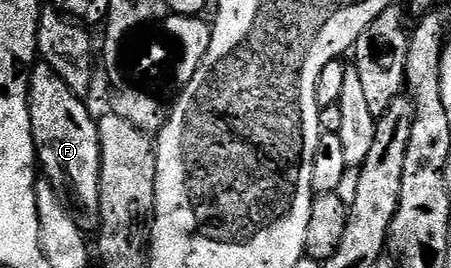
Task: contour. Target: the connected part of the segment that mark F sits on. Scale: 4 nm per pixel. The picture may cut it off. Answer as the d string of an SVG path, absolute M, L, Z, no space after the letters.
M40 61L32 68L28 108L39 170L58 193L58 201L70 213L74 225L85 233L96 233L100 229L100 129L84 103L48 63Z

